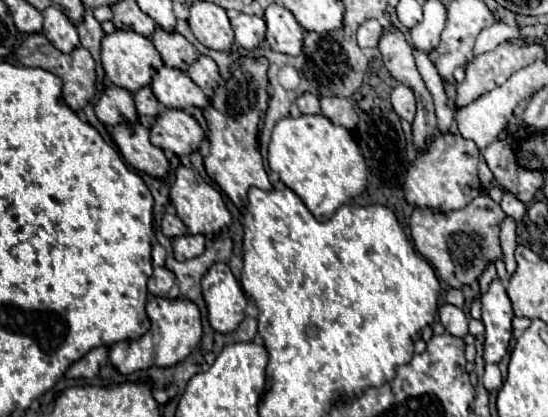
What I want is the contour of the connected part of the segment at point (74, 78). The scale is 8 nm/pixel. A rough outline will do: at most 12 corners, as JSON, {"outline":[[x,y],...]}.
{"outline":[[44,34],[16,48],[24,66],[62,78],[64,102],[80,110],[94,96],[96,70],[88,50],[64,56]]}

